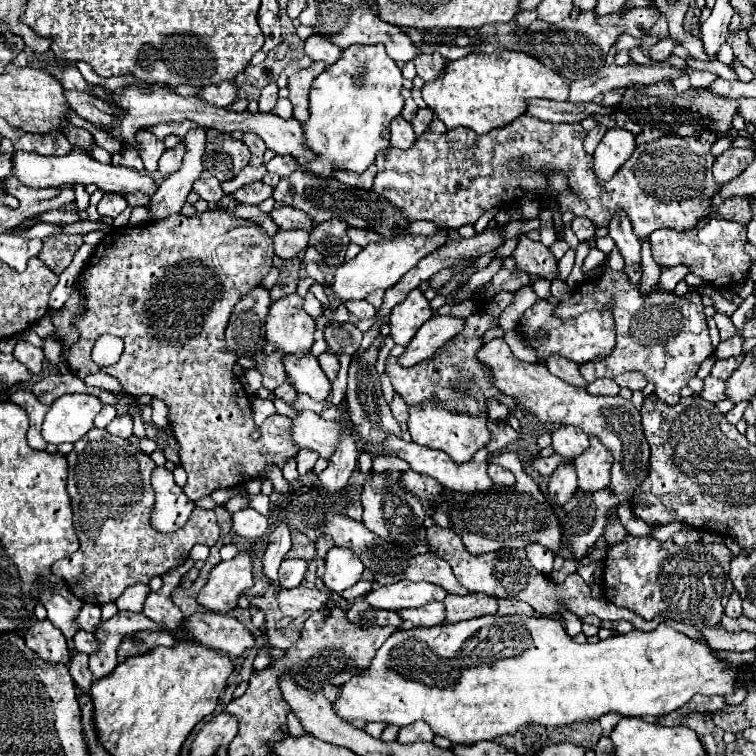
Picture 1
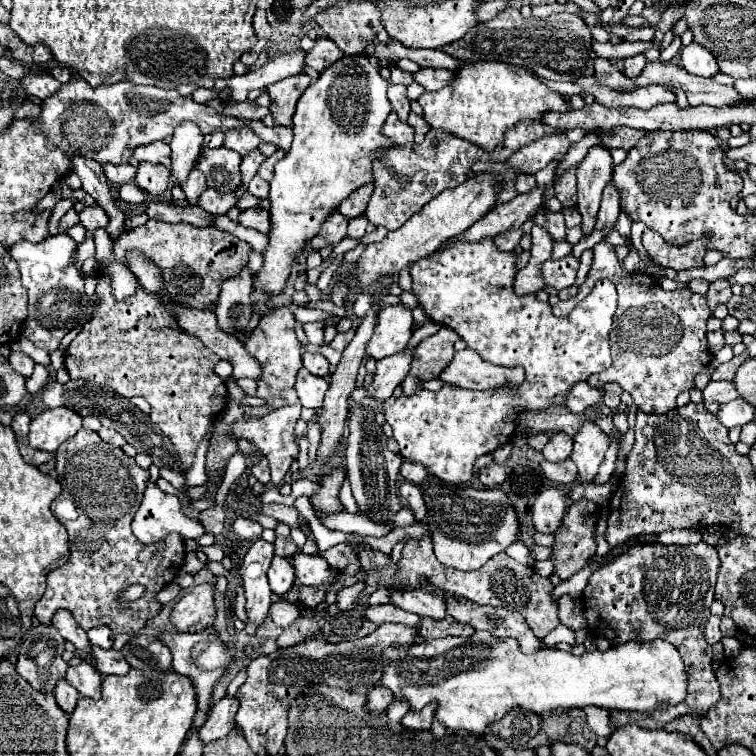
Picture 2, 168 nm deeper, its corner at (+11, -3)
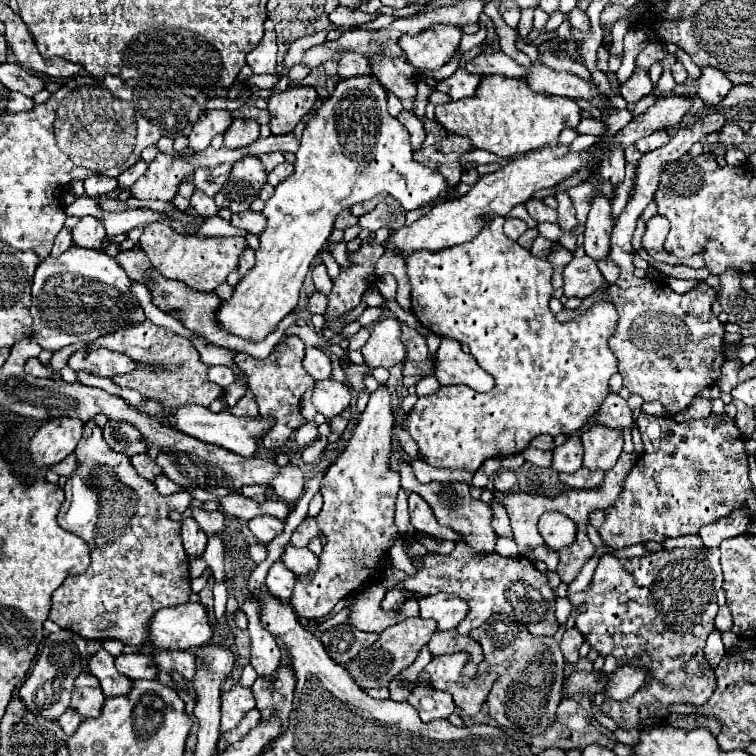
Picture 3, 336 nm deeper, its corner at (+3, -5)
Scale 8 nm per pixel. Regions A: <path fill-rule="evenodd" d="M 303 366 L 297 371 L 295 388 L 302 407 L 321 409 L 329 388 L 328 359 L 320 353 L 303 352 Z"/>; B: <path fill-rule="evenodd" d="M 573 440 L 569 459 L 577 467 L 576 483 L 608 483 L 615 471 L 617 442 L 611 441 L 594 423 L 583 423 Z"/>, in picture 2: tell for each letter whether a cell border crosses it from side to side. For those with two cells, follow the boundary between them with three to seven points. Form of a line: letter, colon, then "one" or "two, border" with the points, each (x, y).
A: two, border (302, 366), (313, 374), (327, 377)
B: two, border (612, 441), (605, 450), (603, 459), (593, 478), (594, 481)

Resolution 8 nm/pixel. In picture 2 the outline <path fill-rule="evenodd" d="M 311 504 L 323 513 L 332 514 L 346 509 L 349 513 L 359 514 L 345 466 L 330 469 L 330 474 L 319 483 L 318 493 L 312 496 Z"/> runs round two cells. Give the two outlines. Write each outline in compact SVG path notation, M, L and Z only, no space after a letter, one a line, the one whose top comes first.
M345 466L330 469L330 474L324 476L319 483L318 493L311 498L313 507L323 513L343 511L339 490L345 478L347 478Z
M345 478L339 490L339 499L342 502L343 509L346 509L349 513L359 514L356 500L352 493L352 488L350 486L350 480Z

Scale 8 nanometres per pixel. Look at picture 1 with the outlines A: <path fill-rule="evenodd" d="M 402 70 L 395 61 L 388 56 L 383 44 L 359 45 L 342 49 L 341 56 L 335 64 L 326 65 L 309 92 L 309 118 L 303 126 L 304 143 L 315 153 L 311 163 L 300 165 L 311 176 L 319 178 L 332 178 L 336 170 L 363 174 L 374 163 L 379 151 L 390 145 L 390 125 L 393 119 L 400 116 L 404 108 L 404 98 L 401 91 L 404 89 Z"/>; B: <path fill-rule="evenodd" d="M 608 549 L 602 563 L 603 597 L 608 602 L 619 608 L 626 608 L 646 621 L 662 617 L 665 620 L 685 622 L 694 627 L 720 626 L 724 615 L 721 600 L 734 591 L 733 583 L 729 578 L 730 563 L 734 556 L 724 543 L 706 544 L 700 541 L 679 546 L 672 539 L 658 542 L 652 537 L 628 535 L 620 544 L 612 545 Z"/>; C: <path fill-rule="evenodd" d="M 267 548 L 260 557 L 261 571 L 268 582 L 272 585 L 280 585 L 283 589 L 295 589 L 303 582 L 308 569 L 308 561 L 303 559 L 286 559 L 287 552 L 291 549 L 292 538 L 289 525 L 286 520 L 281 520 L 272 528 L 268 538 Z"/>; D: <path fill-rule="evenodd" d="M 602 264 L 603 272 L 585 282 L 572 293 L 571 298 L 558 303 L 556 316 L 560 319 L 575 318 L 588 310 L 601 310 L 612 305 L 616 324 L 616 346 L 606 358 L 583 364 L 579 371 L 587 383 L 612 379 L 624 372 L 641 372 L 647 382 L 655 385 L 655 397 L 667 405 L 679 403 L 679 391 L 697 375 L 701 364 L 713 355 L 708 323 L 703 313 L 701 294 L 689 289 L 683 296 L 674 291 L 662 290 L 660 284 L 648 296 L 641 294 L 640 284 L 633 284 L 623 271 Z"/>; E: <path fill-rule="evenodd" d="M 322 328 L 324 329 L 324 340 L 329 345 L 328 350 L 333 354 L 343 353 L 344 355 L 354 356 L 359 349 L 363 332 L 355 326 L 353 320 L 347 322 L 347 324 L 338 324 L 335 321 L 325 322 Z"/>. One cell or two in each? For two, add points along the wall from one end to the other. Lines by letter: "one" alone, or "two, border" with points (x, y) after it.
A: one
B: one
C: two, border (285, 559), (279, 565), (277, 571), (278, 583)
D: one
E: one

